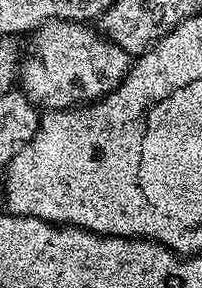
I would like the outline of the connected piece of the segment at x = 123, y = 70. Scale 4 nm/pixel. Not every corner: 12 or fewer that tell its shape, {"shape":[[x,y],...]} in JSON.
{"shape":[[45,21],[19,88],[45,111],[106,97],[131,54],[92,24]]}

